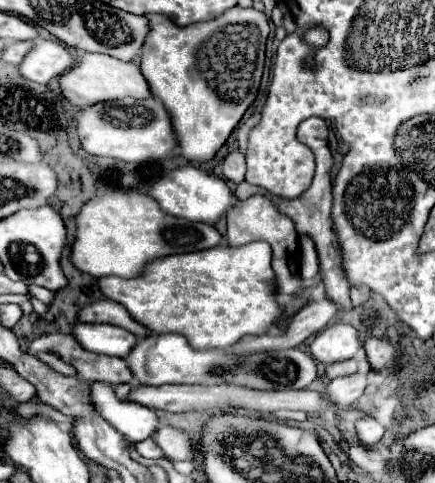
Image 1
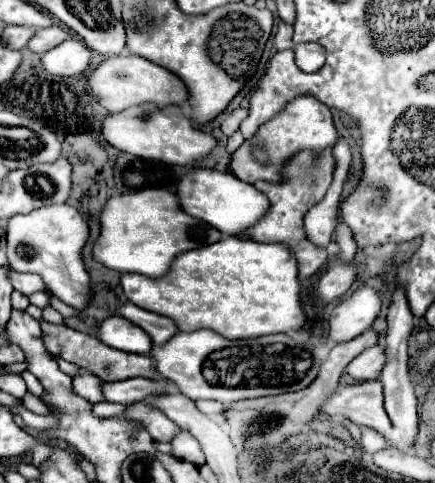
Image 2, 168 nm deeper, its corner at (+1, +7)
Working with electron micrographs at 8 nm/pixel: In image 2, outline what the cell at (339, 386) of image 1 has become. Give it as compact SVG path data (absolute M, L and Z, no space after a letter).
M375 344L351 360L351 364L347 366L347 374L359 382L375 380L385 364L387 364L387 352L385 348Z

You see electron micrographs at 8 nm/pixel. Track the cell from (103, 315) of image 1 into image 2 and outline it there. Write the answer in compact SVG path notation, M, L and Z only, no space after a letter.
M131 302L121 304L121 308L117 308L117 314L119 316L125 316L133 324L137 324L145 332L149 332L149 336L153 338L153 342L157 346L169 342L179 332L177 324L171 318L161 316L161 314L155 314L155 312L149 312L149 310L143 310L143 308L139 308L139 306L131 304Z

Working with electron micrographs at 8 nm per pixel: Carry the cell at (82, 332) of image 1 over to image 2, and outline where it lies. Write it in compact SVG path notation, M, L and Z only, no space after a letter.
M111 316L109 320L105 320L97 332L97 338L111 348L135 354L149 354L153 348L153 340L149 338L149 334L123 316Z

